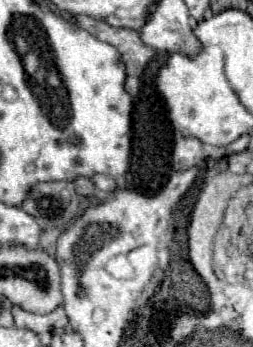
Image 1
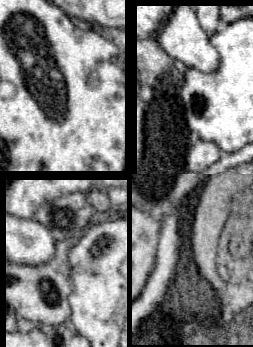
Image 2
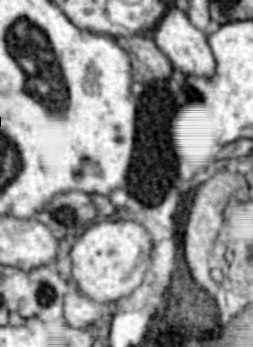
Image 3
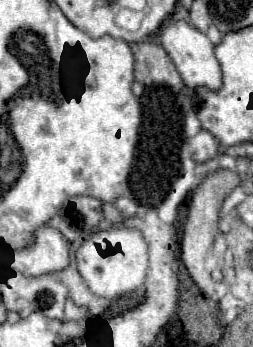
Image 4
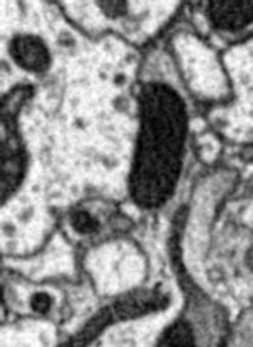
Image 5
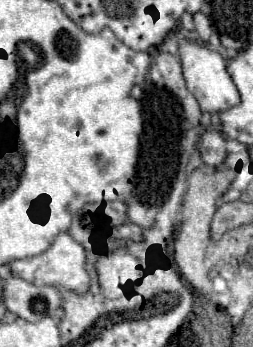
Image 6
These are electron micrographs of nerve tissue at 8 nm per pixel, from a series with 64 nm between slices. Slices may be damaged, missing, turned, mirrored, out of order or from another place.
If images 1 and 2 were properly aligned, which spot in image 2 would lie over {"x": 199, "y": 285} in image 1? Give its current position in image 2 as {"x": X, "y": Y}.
{"x": 204, "y": 282}

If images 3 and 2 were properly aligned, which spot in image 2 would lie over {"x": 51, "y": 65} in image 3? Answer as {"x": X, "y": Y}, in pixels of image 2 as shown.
{"x": 49, "y": 62}

